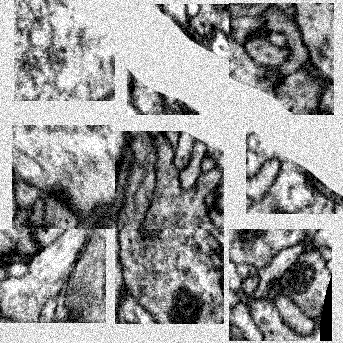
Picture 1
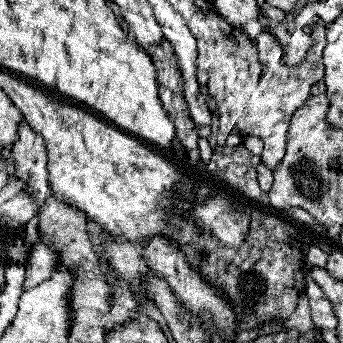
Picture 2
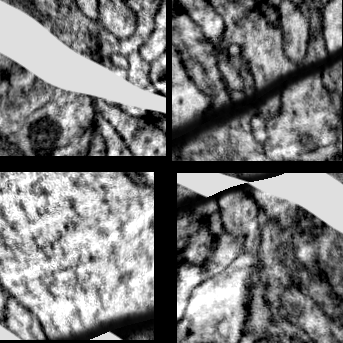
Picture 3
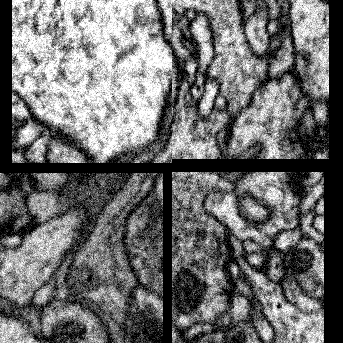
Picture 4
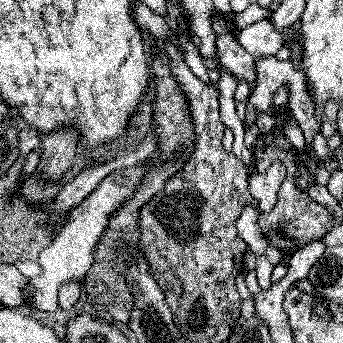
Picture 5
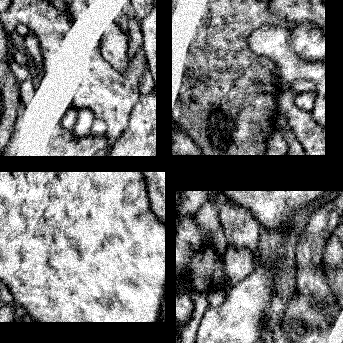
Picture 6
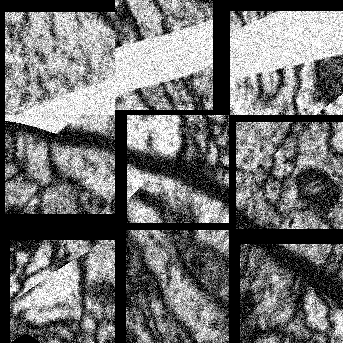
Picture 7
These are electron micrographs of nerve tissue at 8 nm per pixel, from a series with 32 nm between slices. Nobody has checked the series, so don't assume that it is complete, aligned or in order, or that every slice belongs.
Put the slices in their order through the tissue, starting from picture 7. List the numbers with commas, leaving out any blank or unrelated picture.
7, 2, 3, 6, 4, 1, 5

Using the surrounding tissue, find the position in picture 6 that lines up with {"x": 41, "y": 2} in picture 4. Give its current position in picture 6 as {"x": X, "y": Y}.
{"x": 29, "y": 190}

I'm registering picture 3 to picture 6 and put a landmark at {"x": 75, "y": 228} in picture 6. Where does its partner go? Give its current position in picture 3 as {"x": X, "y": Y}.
{"x": 95, "y": 258}

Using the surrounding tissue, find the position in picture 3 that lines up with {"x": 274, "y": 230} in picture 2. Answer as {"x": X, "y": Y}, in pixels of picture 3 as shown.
{"x": 79, "y": 37}

